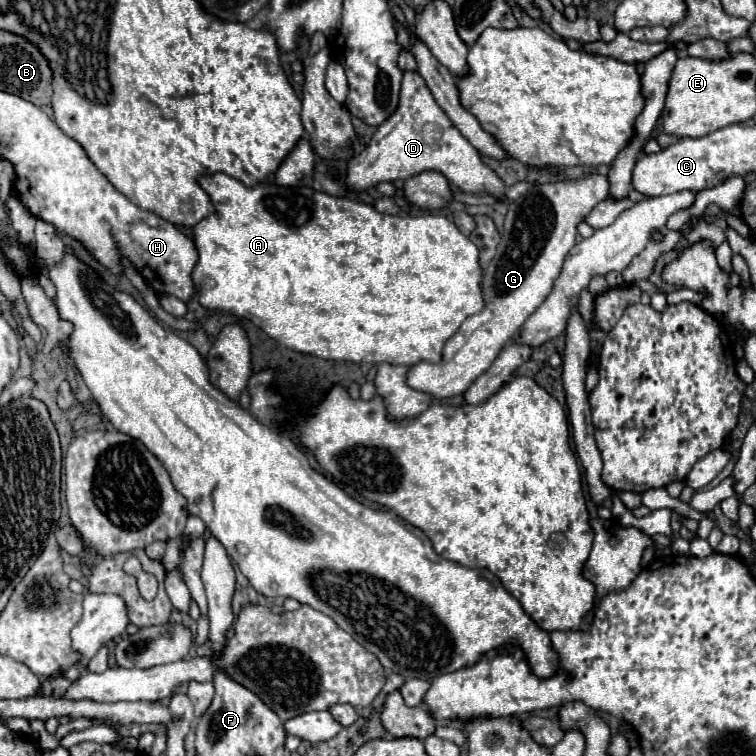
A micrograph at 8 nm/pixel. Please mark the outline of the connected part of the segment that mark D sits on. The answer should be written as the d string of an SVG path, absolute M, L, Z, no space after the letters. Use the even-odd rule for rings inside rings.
M404 71L400 101L396 111L376 129L366 149L348 163L348 187L352 191L366 191L382 181L408 179L422 171L440 171L448 181L458 185L464 193L486 191L500 203L506 203L504 181L480 159L478 151L452 125L448 115L434 101L426 81L418 71Z

